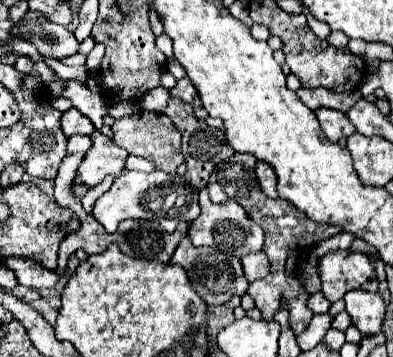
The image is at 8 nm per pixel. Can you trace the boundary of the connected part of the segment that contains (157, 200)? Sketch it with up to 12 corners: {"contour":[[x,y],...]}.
{"contour":[[128,171],[94,205],[110,233],[124,219],[166,231],[200,215],[182,175]]}

